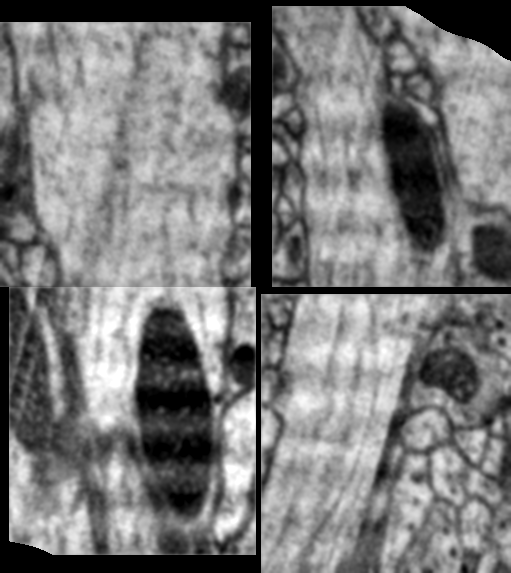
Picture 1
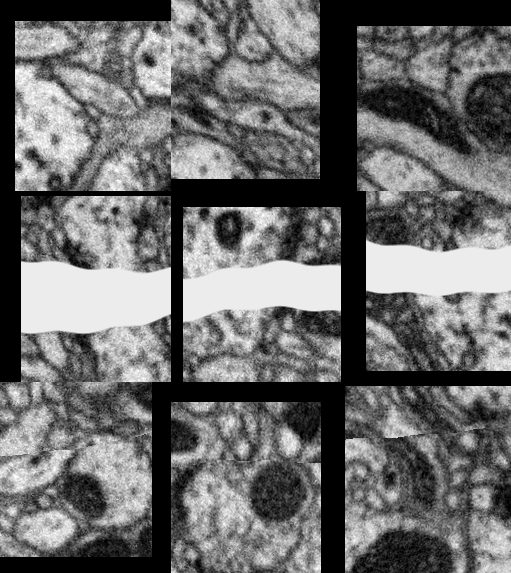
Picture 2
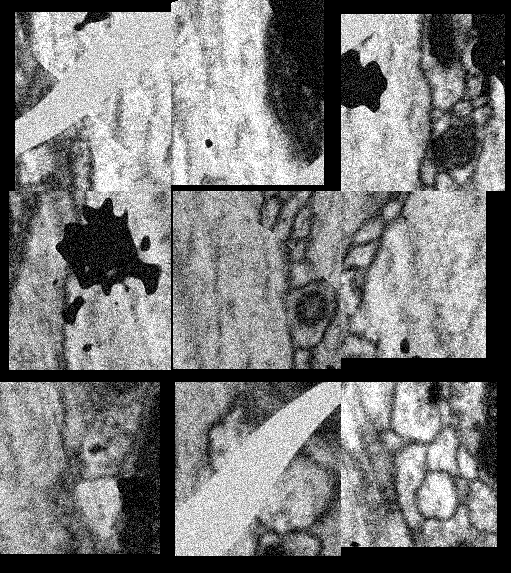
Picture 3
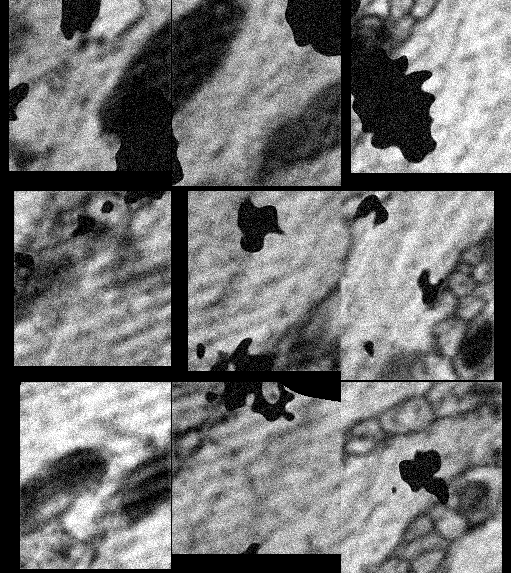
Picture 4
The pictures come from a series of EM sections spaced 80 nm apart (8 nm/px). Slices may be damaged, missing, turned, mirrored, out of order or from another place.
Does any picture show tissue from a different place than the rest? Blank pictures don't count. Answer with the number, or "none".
2

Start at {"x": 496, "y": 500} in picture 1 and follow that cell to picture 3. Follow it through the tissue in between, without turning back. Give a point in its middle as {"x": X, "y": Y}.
{"x": 441, "y": 454}

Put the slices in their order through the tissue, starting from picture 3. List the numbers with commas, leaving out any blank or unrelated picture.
3, 4, 1

